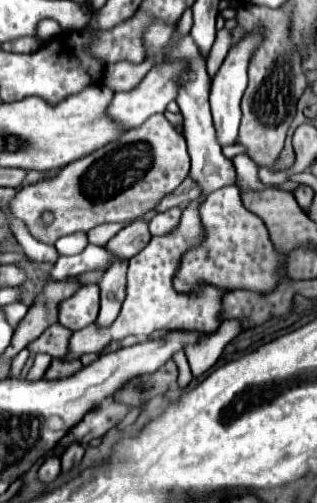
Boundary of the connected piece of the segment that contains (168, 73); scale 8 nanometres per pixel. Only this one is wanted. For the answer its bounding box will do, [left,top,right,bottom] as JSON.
[109,65,179,129]

